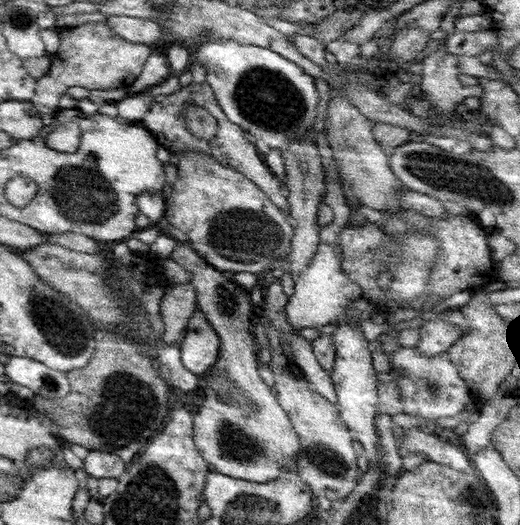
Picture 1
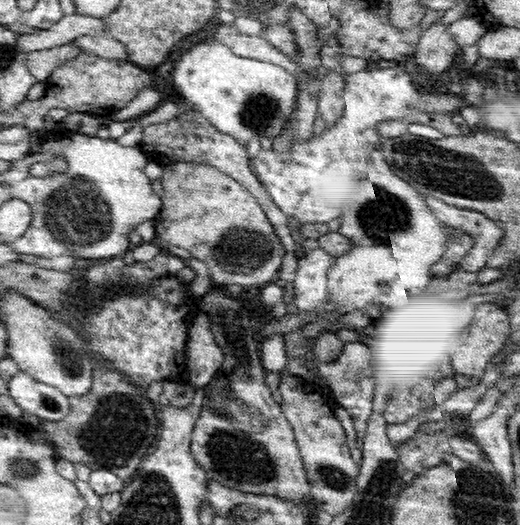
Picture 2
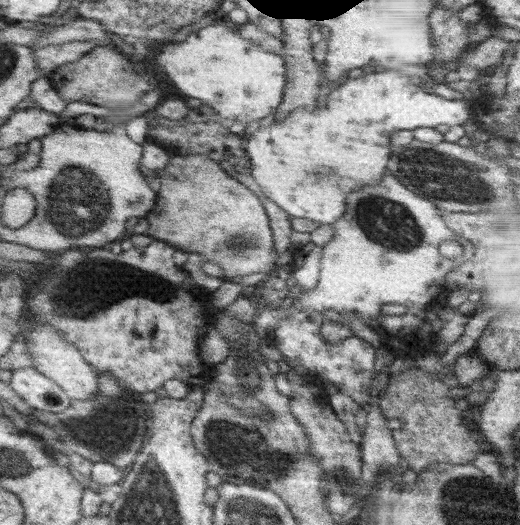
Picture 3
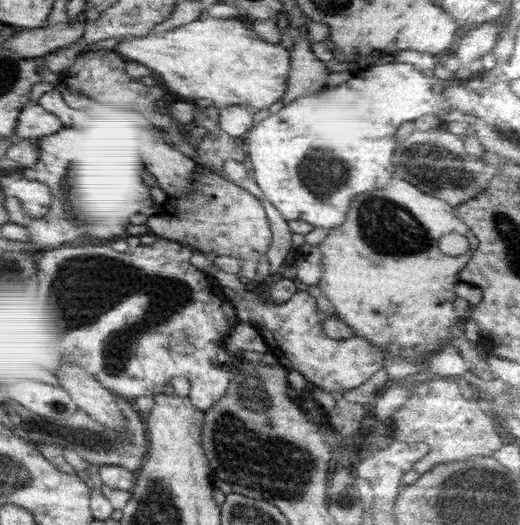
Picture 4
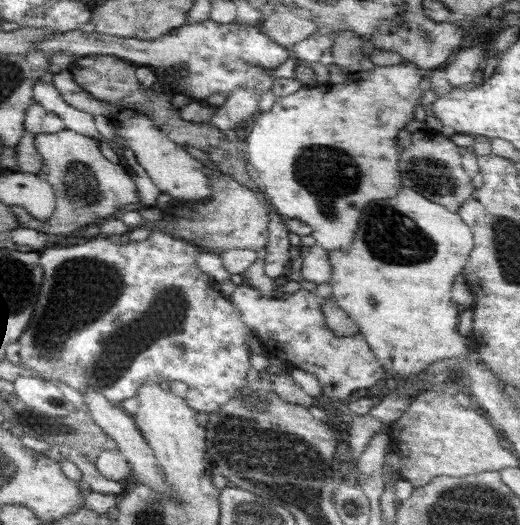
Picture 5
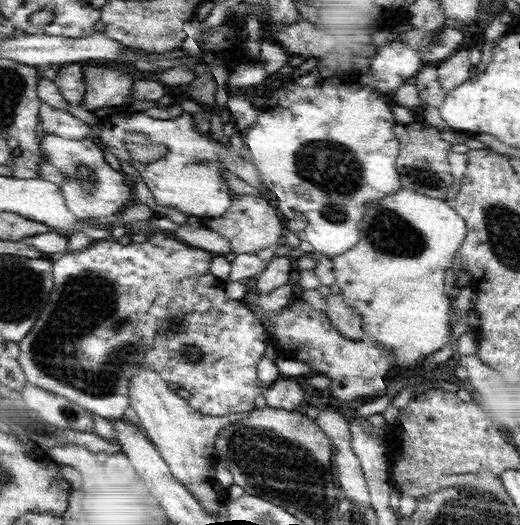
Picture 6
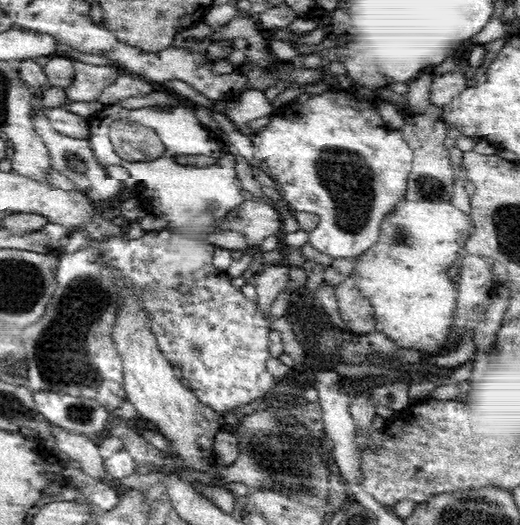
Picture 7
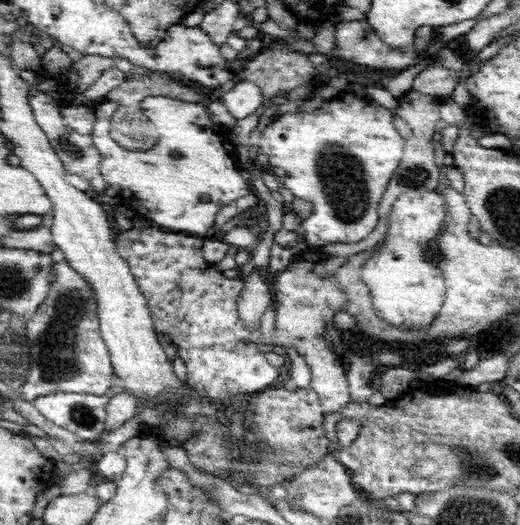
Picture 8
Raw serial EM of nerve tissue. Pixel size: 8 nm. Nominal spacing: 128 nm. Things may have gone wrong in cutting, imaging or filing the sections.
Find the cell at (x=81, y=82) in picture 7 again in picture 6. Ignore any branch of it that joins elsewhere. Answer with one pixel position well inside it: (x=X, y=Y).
(x=105, y=86)

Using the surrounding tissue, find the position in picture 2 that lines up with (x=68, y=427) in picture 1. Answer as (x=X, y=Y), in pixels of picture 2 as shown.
(x=69, y=448)

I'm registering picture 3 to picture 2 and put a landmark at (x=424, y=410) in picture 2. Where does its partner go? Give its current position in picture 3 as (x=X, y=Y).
(x=423, y=402)

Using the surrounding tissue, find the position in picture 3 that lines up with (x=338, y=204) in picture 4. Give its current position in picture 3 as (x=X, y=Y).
(x=341, y=207)

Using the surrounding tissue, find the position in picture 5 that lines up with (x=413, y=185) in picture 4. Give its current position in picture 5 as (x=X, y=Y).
(x=415, y=191)

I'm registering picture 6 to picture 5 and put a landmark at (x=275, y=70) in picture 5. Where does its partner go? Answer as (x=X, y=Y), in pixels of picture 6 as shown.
(x=271, y=65)

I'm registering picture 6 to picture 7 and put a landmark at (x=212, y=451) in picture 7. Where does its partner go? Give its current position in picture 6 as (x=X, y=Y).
(x=210, y=457)

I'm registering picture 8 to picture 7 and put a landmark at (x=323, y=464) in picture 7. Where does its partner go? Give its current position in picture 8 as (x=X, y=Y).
(x=320, y=453)

